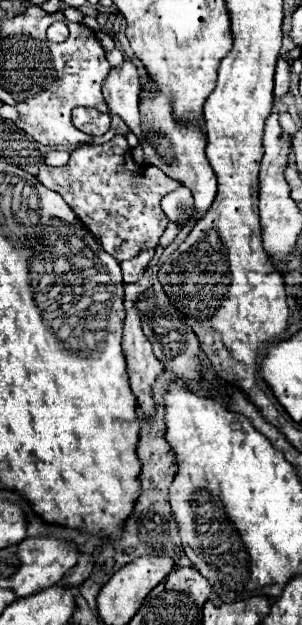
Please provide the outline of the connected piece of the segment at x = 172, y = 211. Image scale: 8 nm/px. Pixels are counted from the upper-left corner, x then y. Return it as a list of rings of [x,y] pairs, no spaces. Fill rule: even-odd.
[[[180,186],[178,190],[166,194],[162,198],[162,210],[176,224],[190,222],[190,218],[194,218],[194,214],[196,214],[194,212],[194,202],[192,202],[192,192],[186,190],[184,186]]]

